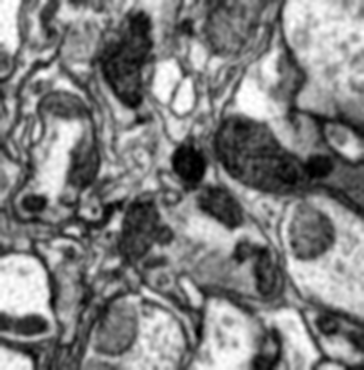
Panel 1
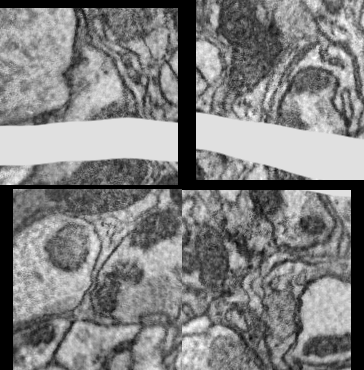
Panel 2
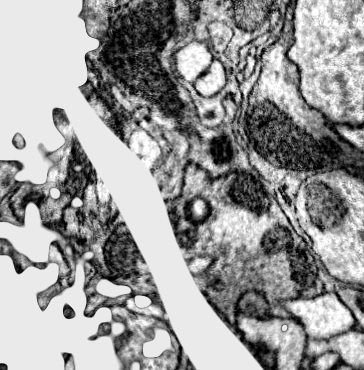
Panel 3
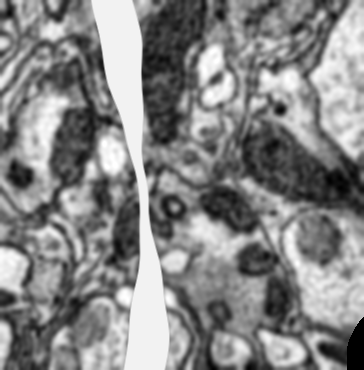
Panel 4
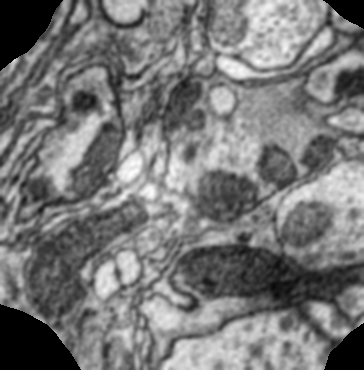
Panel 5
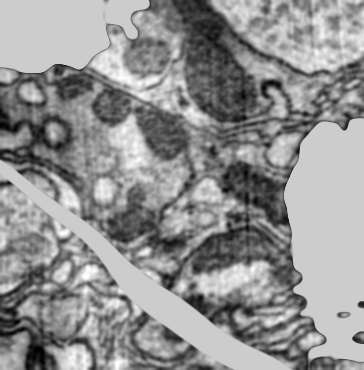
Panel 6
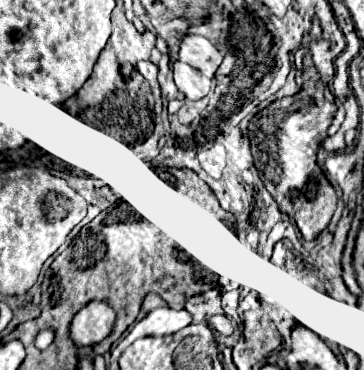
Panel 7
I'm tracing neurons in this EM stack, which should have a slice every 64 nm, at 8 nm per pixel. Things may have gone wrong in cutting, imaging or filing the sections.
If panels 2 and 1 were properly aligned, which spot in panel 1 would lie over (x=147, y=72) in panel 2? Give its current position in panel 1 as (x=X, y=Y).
(x=211, y=83)

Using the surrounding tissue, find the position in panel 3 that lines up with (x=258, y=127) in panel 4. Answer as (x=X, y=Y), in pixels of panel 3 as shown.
(x=255, y=106)

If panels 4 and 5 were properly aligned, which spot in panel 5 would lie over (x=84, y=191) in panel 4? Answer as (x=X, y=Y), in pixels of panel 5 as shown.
(x=131, y=121)

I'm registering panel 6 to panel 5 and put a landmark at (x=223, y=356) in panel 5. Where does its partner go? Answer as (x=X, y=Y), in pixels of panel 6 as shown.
(x=290, y=40)

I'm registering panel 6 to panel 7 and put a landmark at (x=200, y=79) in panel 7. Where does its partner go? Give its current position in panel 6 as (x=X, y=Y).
(x=289, y=155)

